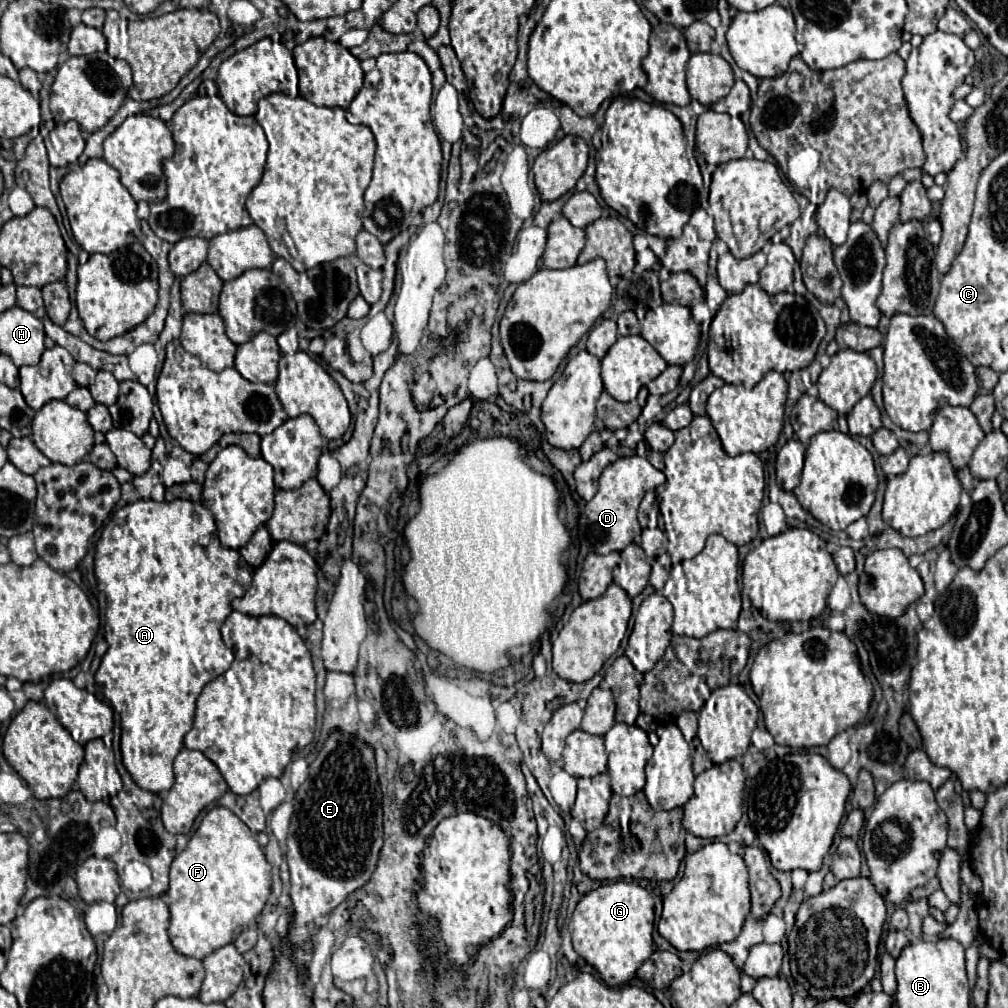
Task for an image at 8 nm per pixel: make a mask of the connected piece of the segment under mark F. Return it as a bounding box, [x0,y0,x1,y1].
[169,806,271,960]

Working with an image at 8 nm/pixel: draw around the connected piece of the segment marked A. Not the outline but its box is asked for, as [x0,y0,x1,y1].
[95,500,253,794]

